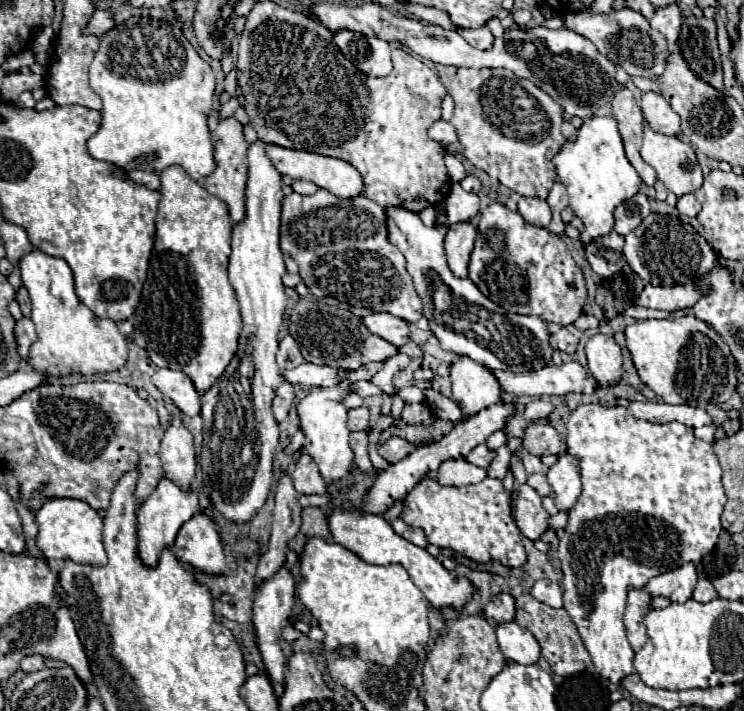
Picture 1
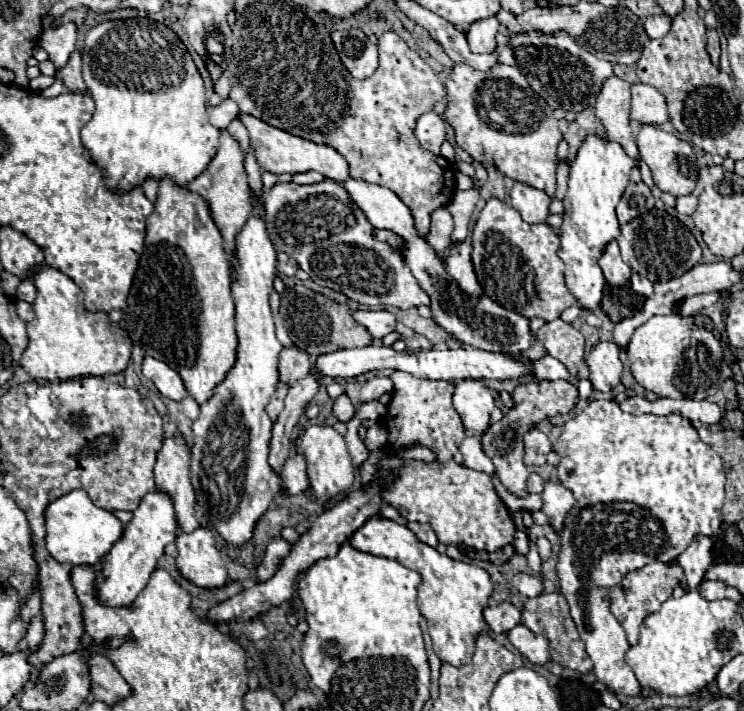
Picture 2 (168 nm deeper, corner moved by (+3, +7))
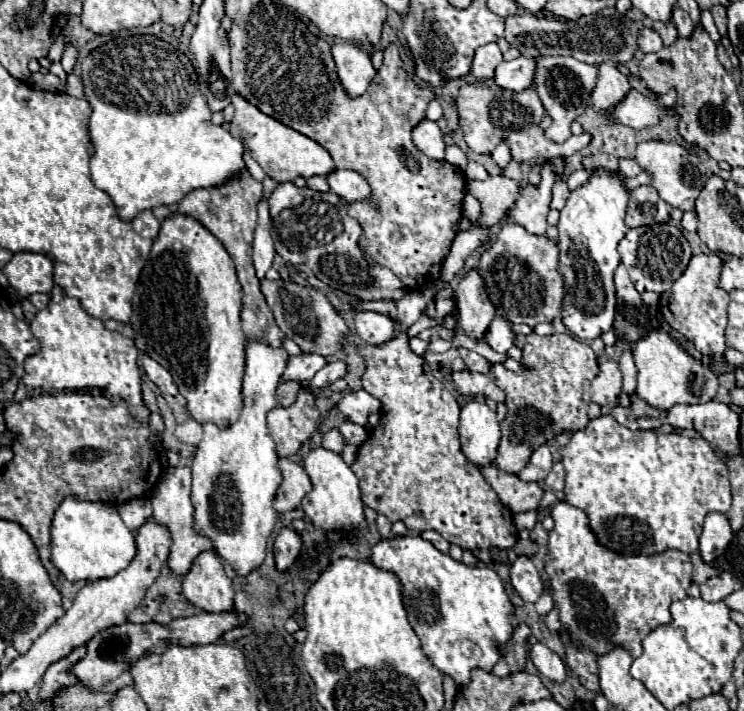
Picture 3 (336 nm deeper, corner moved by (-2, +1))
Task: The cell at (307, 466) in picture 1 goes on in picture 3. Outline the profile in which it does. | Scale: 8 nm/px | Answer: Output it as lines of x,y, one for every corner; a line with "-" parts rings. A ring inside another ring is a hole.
280,458
280,470
282,470
284,480
276,492
274,510
290,512
290,510
300,508
300,502
308,494
308,490
312,490
312,484
306,470
290,458

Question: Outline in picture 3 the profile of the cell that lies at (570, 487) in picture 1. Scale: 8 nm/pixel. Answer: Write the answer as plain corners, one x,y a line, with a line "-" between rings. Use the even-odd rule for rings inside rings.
566,500
556,502
550,510
554,528
548,540
546,574
550,576
550,588
554,604
560,608
562,630
576,634
594,654
606,654
606,644
618,644
626,648
634,658
642,654
642,638
656,626
670,622
670,604
686,598
686,588
692,584
694,566
690,556
678,550
666,550
656,556
620,556
600,546
588,526
588,518
582,510
568,504

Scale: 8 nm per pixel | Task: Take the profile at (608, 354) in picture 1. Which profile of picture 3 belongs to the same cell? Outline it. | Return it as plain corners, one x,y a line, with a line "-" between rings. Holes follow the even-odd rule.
606,358
600,364
598,376
592,380
592,402
598,406
616,406
622,390
622,372
616,360

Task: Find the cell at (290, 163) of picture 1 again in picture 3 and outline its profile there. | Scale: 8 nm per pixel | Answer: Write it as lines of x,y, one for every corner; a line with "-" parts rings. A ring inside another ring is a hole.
238,94
232,96
232,104
236,108
236,114
230,122
230,134
240,138
250,148
252,158
262,166
266,176
270,176
272,180
292,182
298,176
302,176
302,178
310,178
316,174
328,176
332,170
336,170
332,156
318,142
314,142
308,136
304,136
304,134
276,122
274,118
262,114
256,106
246,102

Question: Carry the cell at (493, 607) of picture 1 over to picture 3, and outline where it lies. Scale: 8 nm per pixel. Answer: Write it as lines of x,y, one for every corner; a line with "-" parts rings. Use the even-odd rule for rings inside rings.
518,624
514,628
514,634
510,636
510,640
502,644
502,652
504,652
502,658
492,668
492,672
496,676
508,676
508,674
524,668
528,636
530,636
530,628
526,624

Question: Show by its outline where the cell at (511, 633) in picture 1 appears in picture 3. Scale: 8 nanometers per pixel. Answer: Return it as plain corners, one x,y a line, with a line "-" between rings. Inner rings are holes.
542,642
532,644
530,648
530,660
534,662
534,666
538,668
538,672
554,682
562,682
566,678
566,666
562,662
562,658
552,652
548,646
544,646

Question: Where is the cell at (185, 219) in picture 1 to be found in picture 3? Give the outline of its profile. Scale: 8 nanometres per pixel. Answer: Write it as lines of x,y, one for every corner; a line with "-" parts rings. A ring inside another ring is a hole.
172,212
166,220
162,220
150,258
146,260
136,284
130,324
134,330
136,348
160,362
160,366
172,374
180,394
188,400
188,414
202,424
214,422
218,426
228,426
236,422
242,410
240,390
244,376
246,336
240,324
240,298
242,290
236,280
234,264
214,234
196,218
182,212

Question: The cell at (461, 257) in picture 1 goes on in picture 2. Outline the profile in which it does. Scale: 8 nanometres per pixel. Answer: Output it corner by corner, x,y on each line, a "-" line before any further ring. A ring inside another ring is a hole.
461,242
451,248
451,254
447,258
447,274
471,298
483,296
483,290
477,282
477,276
473,272
473,264
471,264
471,244

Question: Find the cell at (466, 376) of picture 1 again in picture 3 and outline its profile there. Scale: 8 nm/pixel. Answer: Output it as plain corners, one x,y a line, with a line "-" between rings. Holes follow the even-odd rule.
468,400
460,410
460,440
462,452
474,464
492,464
500,442
496,410
492,410
484,400

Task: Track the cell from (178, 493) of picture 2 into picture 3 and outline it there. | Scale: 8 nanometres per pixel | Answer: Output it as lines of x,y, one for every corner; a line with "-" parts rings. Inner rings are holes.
172,466
168,468
160,482
154,486
154,490
150,492
150,502
154,508
154,520
160,522
162,526
166,526
172,534
172,548
170,548
170,556
168,556
168,566
176,576
182,576
190,570
192,560
202,552
202,550
210,550
212,542
208,542
208,538
204,538
204,534
196,534
194,528
194,506
190,500
190,468
188,466

